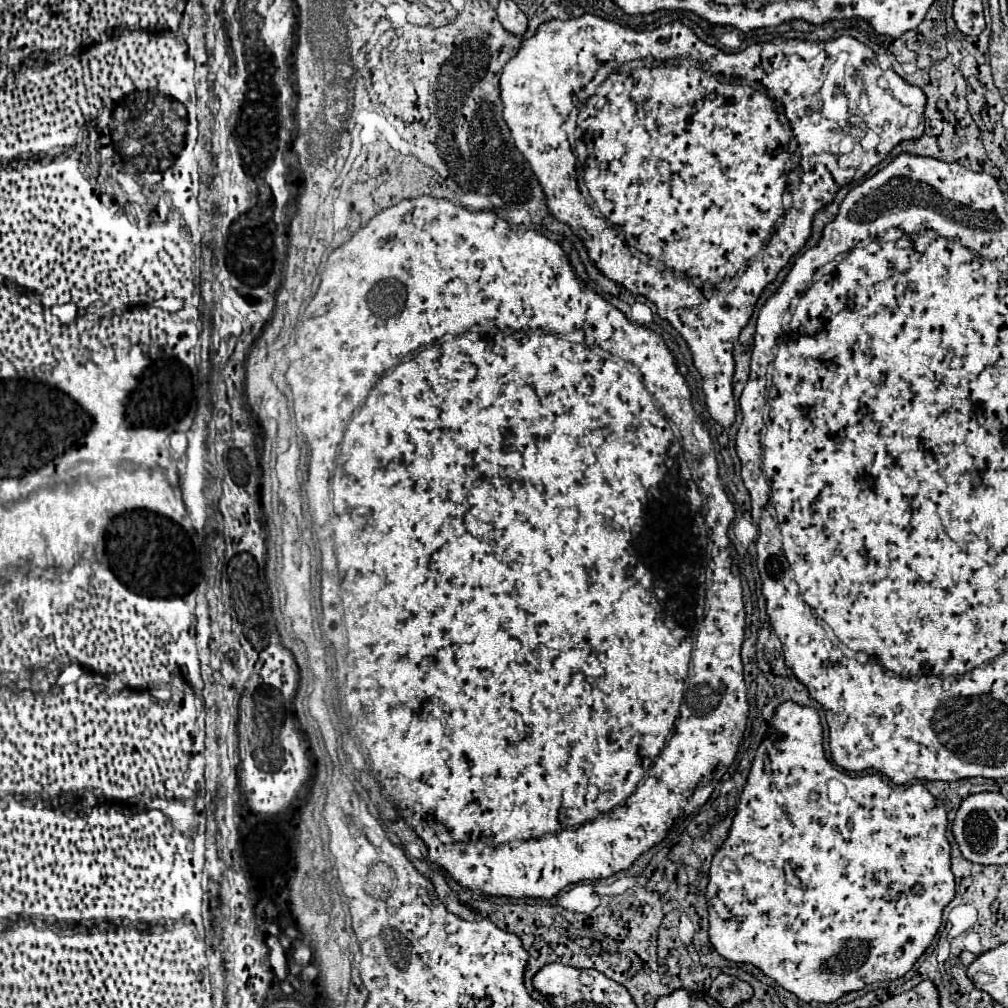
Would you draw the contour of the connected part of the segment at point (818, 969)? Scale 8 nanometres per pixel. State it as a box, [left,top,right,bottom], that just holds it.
[707,702,955,1004]

